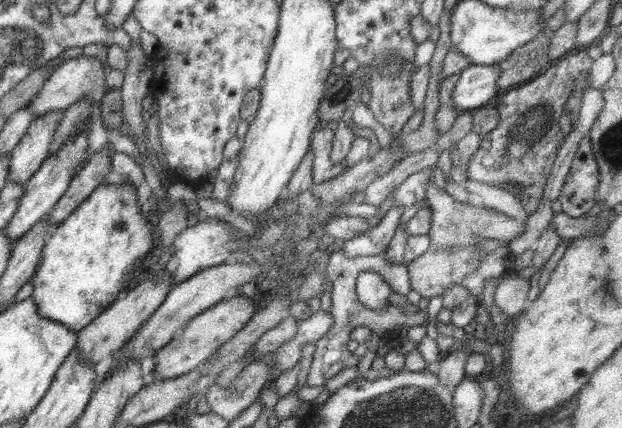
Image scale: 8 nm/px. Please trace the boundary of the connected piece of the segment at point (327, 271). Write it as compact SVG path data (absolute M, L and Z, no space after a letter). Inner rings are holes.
M343 248L331 253L328 262L323 268L323 274L329 282L331 282L331 310L330 316L333 320L332 328L329 328L315 344L315 352L311 362L308 374L306 376L306 386L324 386L325 380L337 374L339 370L356 366L357 359L350 357L350 353L346 350L346 342L350 338L350 333L356 327L367 328L370 332L376 333L377 336L395 331L397 326L413 326L426 325L426 312L417 311L415 313L404 313L401 309L393 305L385 305L380 311L373 311L361 305L356 298L354 287L357 275L363 271L371 271L379 274L381 278L385 278L390 290L396 297L403 298L410 291L409 274L407 268L403 264L387 264L383 262L382 255L357 256L355 258L347 258Z

